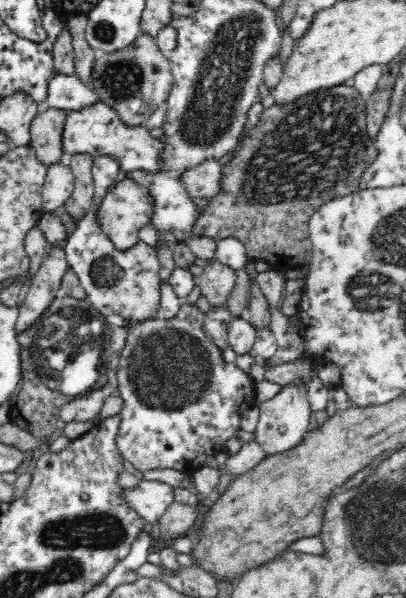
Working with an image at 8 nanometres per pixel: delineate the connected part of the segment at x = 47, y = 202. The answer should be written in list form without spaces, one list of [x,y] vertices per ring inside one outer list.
[[[66,160],[47,166],[41,200],[44,213],[52,213],[65,205],[73,192],[74,182],[74,174]]]

